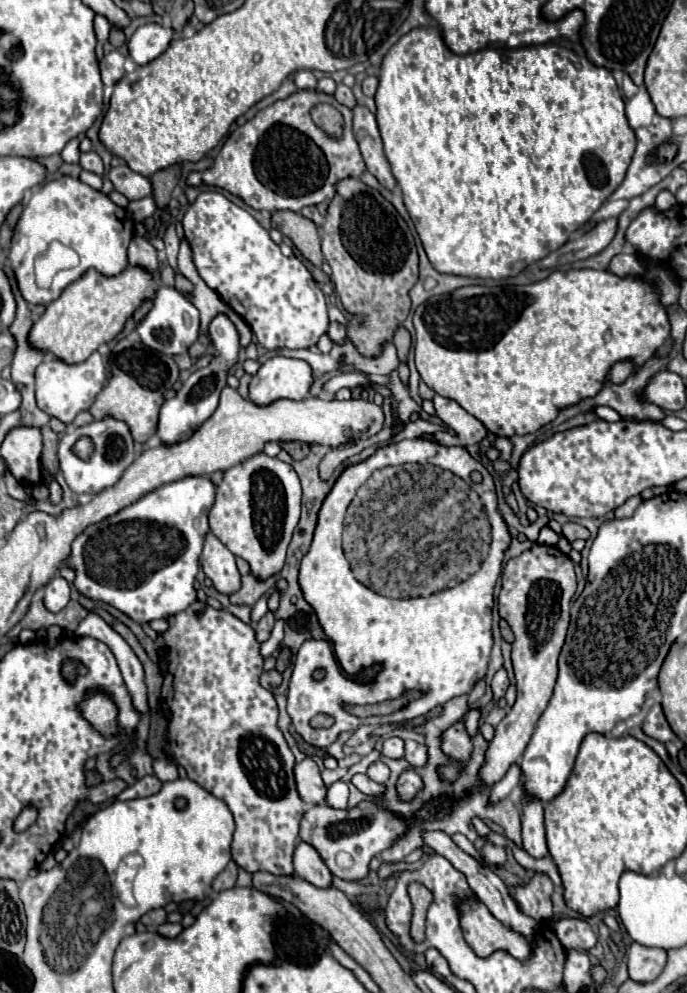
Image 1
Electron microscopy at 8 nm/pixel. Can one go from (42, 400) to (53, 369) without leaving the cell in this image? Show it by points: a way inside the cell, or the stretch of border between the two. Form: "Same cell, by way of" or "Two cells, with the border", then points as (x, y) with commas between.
Same cell, by way of (52, 385)

